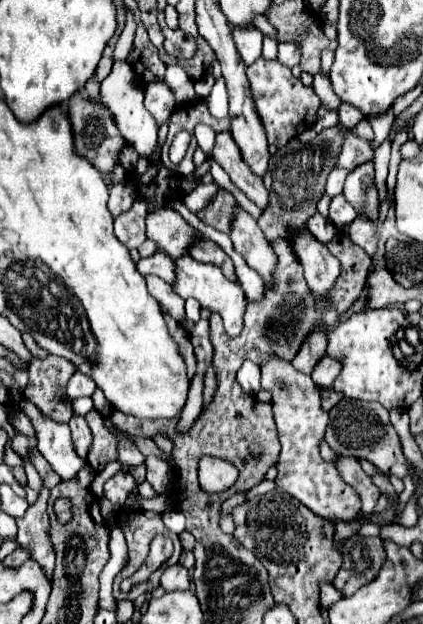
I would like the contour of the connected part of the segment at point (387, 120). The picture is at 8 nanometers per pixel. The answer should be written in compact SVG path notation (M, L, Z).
M392 108L389 111L369 119L374 132L372 141L373 148L379 146L389 135L394 123L394 113Z

